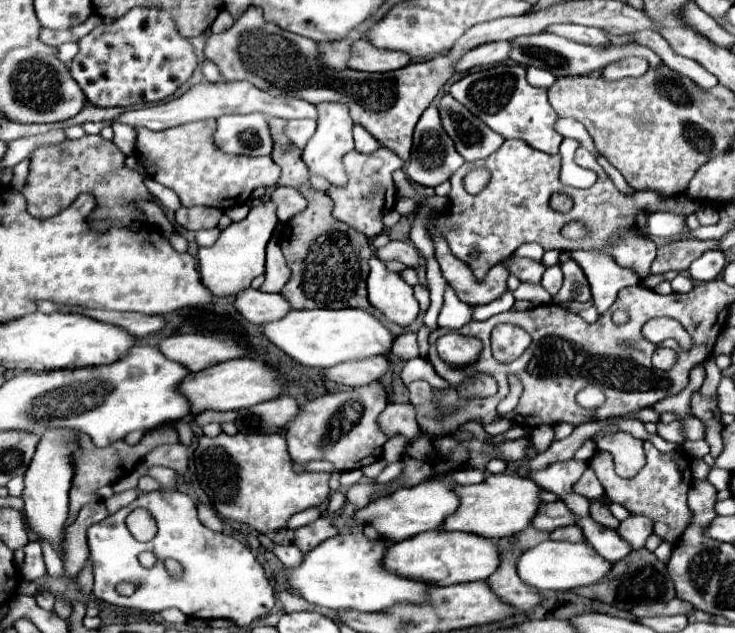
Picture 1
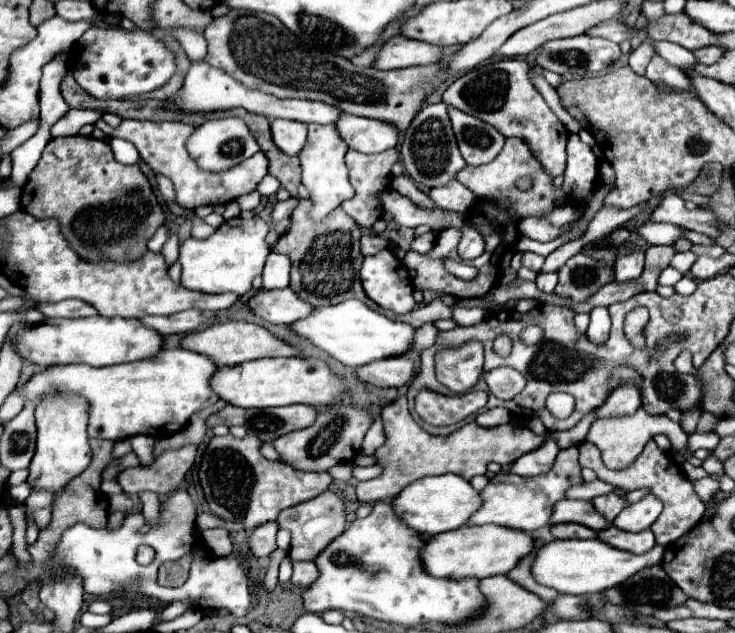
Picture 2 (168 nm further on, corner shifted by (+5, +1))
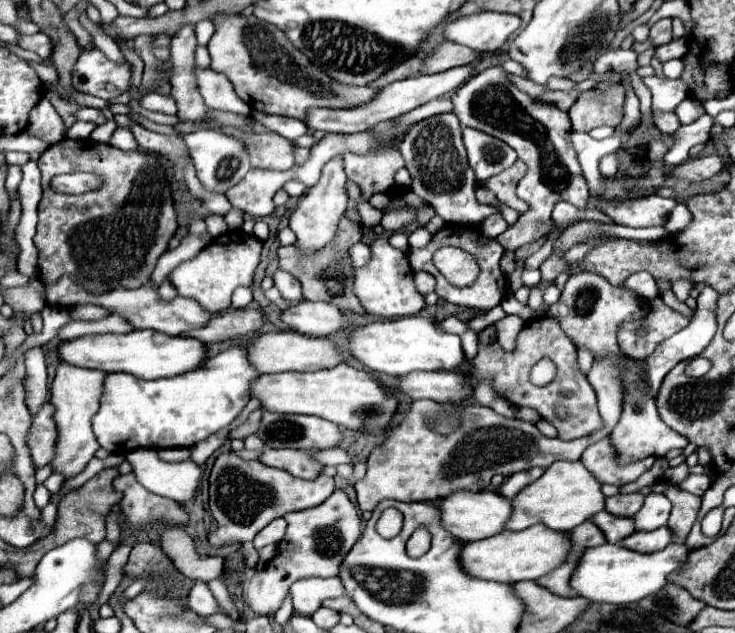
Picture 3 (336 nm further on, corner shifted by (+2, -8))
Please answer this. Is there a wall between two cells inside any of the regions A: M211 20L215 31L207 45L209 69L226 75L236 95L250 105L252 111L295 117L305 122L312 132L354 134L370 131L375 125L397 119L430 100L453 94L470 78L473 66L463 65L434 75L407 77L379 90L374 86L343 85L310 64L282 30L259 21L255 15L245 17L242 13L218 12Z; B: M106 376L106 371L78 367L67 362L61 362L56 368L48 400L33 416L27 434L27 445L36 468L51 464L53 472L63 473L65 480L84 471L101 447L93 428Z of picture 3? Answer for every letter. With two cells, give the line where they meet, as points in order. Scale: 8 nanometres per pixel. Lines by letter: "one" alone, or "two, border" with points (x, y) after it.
A: two, border (377, 90), (371, 99), (362, 104), (336, 108), (314, 107), (306, 114), (305, 121)
B: two, border (48, 399), (54, 407), (53, 421), (57, 429), (51, 463)

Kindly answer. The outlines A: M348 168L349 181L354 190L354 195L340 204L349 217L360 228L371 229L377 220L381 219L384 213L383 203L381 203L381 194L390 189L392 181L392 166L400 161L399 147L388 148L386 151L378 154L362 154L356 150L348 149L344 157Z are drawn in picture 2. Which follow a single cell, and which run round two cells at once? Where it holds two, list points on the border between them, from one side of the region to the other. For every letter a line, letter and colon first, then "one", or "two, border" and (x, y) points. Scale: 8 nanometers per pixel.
A: one

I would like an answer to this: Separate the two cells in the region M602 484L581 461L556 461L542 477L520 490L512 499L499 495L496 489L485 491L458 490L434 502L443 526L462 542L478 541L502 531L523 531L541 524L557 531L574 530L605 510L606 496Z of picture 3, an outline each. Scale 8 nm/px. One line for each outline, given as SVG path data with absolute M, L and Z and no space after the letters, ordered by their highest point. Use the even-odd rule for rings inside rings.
M556 461L545 470L542 477L511 499L513 513L505 530L523 531L537 524L557 531L574 530L577 525L605 510L606 496L602 493L602 484L581 461Z
M496 489L485 491L458 490L450 492L447 497L434 502L441 514L443 526L456 539L462 542L478 541L487 539L505 531L507 521L513 513L513 504L510 498L499 495Z

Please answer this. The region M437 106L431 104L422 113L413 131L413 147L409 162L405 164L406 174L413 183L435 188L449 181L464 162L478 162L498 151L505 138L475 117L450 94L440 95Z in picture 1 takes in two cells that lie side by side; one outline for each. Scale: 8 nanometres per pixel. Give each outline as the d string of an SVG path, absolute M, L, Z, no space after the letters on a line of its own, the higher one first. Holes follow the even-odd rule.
M450 94L440 95L440 118L444 130L454 140L456 150L465 162L478 162L498 151L505 138L475 117Z
M431 104L422 113L413 131L413 147L409 162L405 164L406 174L413 183L424 187L435 188L445 181L449 181L456 170L465 162L458 153L454 140L446 133L441 122L439 109Z

